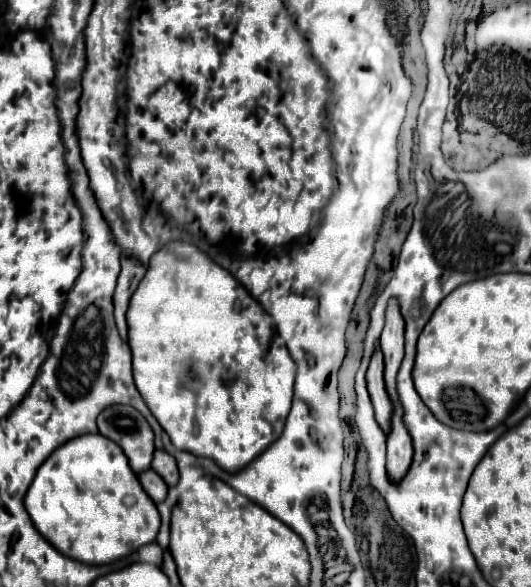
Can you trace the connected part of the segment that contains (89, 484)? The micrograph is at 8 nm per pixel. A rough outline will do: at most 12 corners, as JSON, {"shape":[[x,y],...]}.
{"shape":[[99,433],[49,455],[25,495],[57,551],[113,563],[161,525]]}

